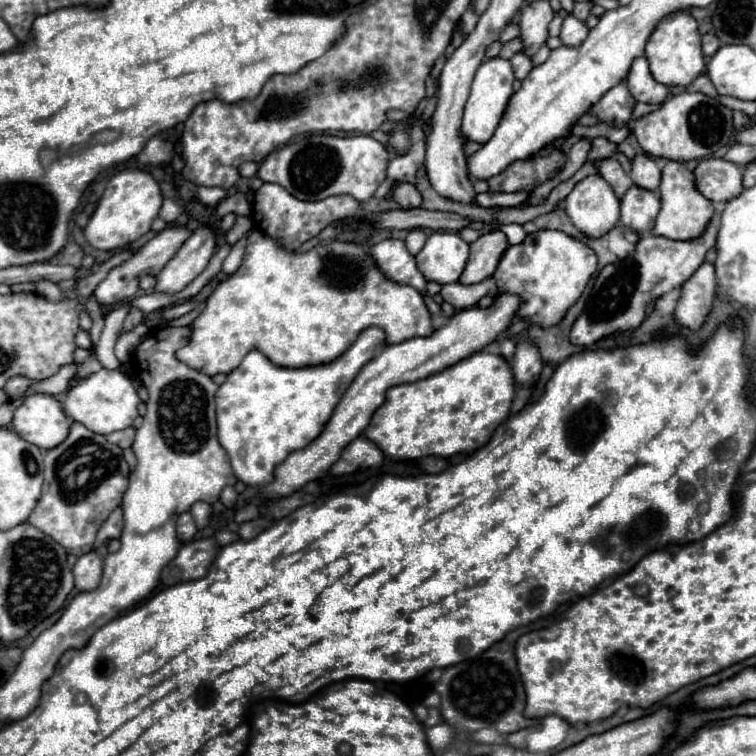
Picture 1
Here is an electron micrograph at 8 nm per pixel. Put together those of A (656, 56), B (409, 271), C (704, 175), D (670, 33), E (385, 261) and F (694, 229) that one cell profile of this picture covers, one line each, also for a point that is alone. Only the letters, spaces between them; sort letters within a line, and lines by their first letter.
A D
B E
C
F

